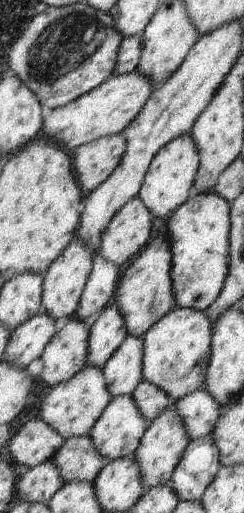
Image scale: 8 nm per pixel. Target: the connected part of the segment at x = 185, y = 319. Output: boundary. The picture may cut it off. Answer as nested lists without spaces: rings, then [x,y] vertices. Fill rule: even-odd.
[[[176,308],[162,317],[144,336],[142,376],[174,401],[204,387],[211,355],[212,323],[206,313]]]

